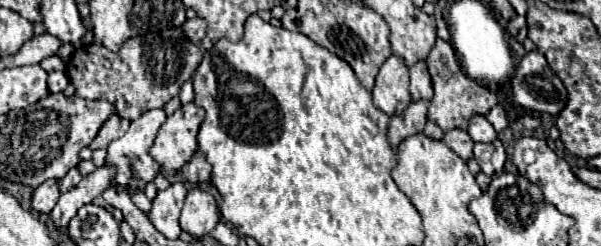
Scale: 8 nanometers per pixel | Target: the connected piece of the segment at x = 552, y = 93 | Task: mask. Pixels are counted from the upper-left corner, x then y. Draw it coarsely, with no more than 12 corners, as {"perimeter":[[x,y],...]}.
{"perimeter":[[539,51],[511,79],[515,103],[555,117],[565,87]]}

